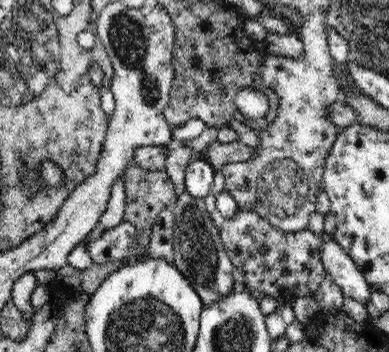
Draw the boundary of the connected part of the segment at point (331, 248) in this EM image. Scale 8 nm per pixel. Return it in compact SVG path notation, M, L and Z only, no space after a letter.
M333 234L322 235L321 261L326 273L343 291L346 298L364 304L370 301L370 286L356 263L338 245Z

